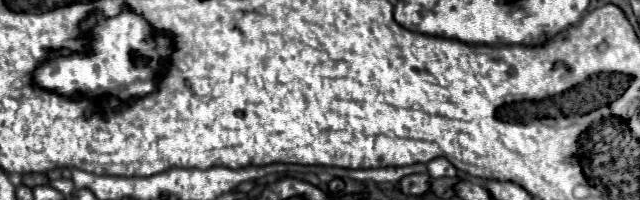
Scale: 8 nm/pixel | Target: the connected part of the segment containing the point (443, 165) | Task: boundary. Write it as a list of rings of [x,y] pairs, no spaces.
[[[438,157],[434,161],[428,163],[428,173],[430,177],[456,177],[458,175],[458,169],[444,157]]]

